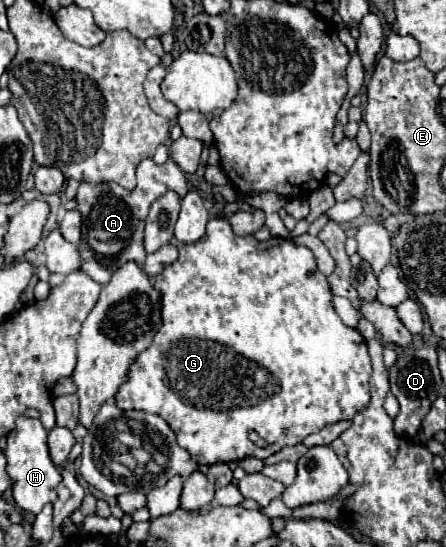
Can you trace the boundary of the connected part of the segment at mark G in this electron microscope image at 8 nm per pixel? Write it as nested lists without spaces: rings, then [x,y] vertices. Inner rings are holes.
[[[214,218],[208,222],[206,236],[200,238],[194,244],[178,244],[180,256],[176,262],[168,264],[156,278],[154,286],[162,294],[162,328],[156,332],[152,346],[142,352],[136,362],[132,364],[128,372],[128,382],[124,382],[116,394],[116,404],[120,410],[144,410],[150,414],[158,414],[168,422],[168,426],[174,430],[178,444],[190,452],[192,458],[196,458],[198,464],[218,464],[218,462],[234,462],[248,456],[254,458],[268,458],[270,454],[282,450],[284,446],[296,446],[300,444],[308,434],[314,434],[316,430],[322,430],[328,424],[336,424],[342,420],[352,420],[360,410],[368,406],[370,390],[368,380],[372,374],[368,346],[364,336],[356,328],[350,328],[342,324],[338,318],[334,306],[332,306],[332,292],[328,286],[326,276],[316,268],[314,256],[306,246],[294,244],[290,238],[270,238],[264,242],[258,242],[254,236],[236,236],[232,232],[232,226],[226,218]],[[256,432],[268,442],[268,448],[258,448],[248,434]]]

